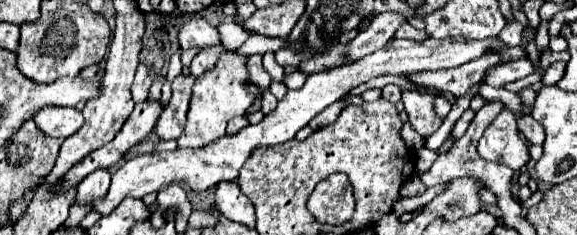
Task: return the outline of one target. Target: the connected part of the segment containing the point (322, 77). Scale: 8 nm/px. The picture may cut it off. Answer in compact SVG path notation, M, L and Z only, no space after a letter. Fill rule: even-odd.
M450 37L446 41L392 39L388 41L388 45L384 45L384 49L378 49L376 53L366 55L360 61L354 61L350 65L340 65L340 69L332 69L332 71L328 69L328 73L314 73L312 77L306 79L306 83L300 89L296 91L290 89L286 97L278 101L278 107L270 115L264 115L264 119L256 125L246 125L244 129L240 129L240 133L224 135L220 137L220 141L214 141L212 145L202 147L202 149L176 149L172 153L150 153L150 155L132 157L112 175L110 191L104 199L94 201L94 211L108 215L126 197L142 199L144 195L160 191L172 183L186 183L194 193L204 193L210 187L218 185L220 181L236 181L242 165L252 155L252 149L270 147L270 145L278 145L278 143L286 143L294 139L296 131L308 125L314 115L318 115L322 109L338 101L356 85L366 83L378 75L410 75L410 73L420 73L420 71L452 69L464 63L470 63L486 53L498 53L500 61L516 61L520 57L528 57L522 45L508 47L498 37L488 37L482 41L464 39L464 37Z

